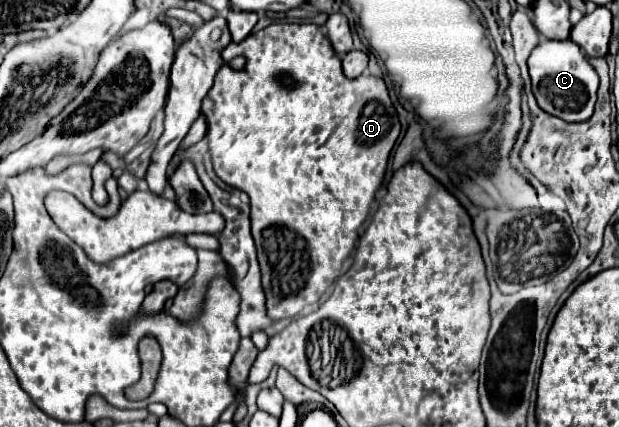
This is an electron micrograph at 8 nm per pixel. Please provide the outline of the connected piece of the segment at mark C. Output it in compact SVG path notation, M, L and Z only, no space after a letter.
M541 39L541 43L529 55L529 75L537 103L549 115L555 115L565 121L587 121L593 115L599 77L585 59L585 55L581 53L579 45L573 43L571 39L567 41Z

